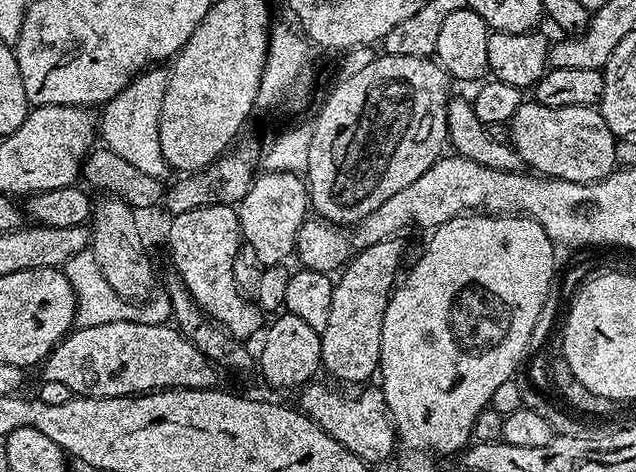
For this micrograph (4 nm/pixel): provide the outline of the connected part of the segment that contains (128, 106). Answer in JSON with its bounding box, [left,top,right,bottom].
[99,65,171,180]

